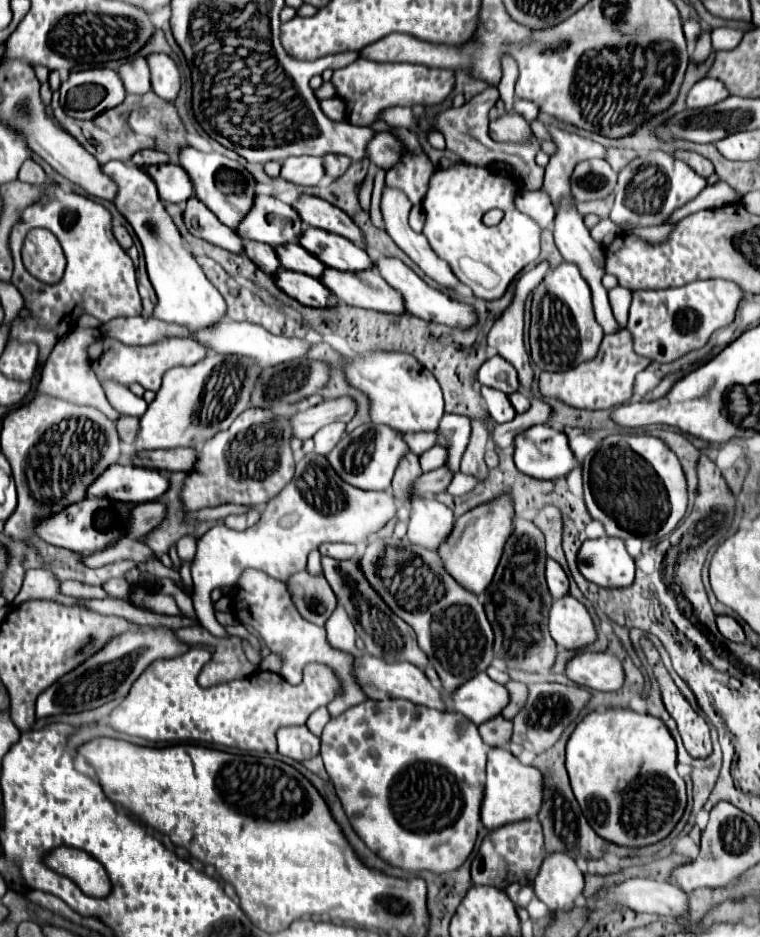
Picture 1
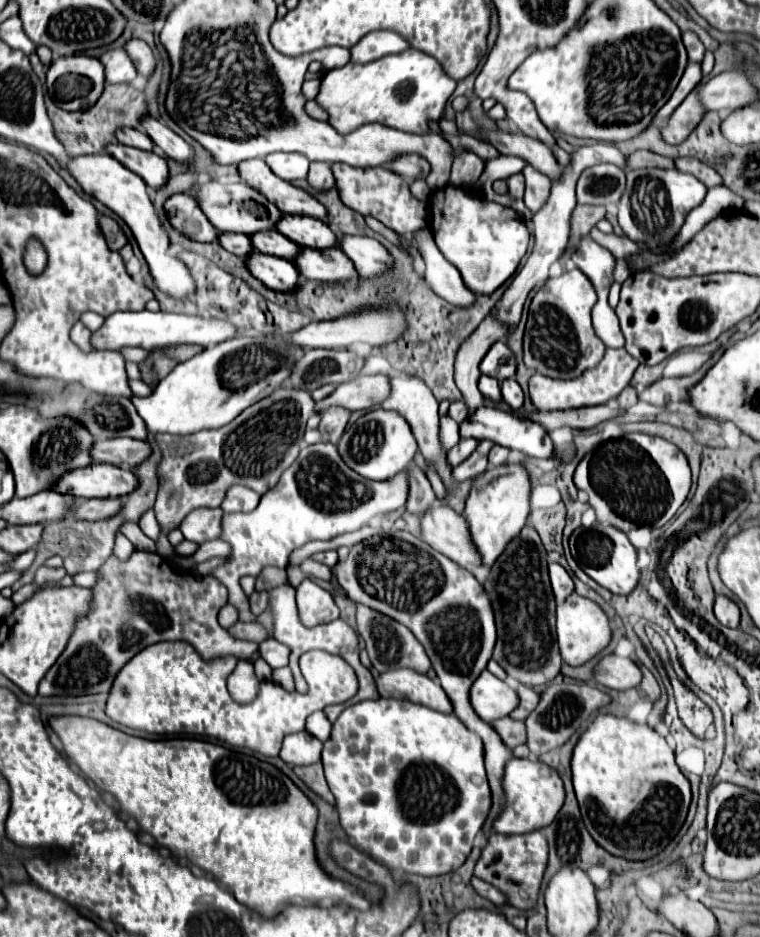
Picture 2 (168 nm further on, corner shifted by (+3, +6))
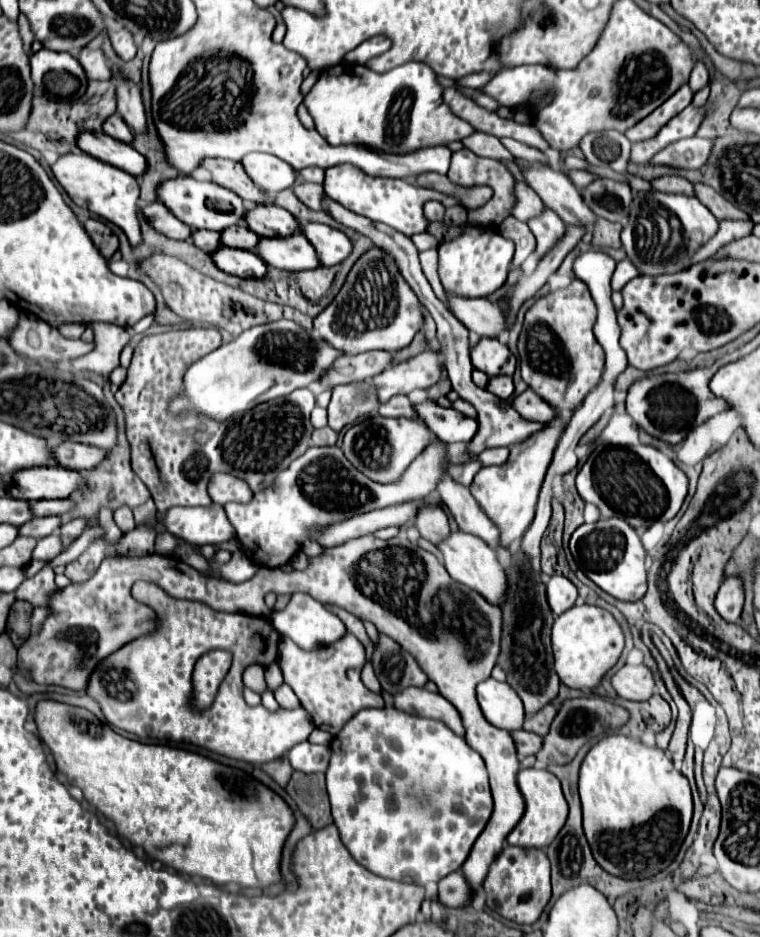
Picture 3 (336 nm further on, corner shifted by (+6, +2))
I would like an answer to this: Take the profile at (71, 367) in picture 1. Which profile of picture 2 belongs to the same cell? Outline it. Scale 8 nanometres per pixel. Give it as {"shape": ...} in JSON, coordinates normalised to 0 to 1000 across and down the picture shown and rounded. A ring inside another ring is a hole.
{"shape":[[[103,343],[97,349],[95,349],[95,353],[92,353],[92,362],[95,362],[95,366],[103,370],[103,372],[108,372],[111,377],[118,377],[118,375],[124,375],[124,370],[118,368],[118,360],[121,360],[121,355]]]}

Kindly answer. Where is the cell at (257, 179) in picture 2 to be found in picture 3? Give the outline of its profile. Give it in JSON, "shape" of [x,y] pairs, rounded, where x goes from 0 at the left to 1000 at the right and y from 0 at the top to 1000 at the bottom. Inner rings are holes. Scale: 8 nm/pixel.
{"shape":[[[267,170],[262,176],[278,185],[280,195],[312,206],[325,217],[349,217],[349,208],[343,208],[343,204],[338,204],[338,197],[322,189],[317,174],[301,170]]]}

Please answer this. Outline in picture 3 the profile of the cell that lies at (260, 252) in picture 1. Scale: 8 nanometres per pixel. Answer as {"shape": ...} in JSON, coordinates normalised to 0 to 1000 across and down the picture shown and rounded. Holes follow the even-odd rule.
{"shape":[[[259,244],[251,249],[251,257],[257,264],[267,266],[270,270],[280,270],[291,259],[288,259],[288,249],[286,247],[272,247],[272,244]]]}

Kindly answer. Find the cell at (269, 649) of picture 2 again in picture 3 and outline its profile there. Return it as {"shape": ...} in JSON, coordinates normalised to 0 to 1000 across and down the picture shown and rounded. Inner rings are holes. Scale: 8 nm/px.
{"shape":[[[364,708],[349,712],[349,727],[351,727],[351,733],[354,733],[357,737],[362,737],[364,733],[372,731],[372,720],[370,720],[370,714],[367,714]]]}

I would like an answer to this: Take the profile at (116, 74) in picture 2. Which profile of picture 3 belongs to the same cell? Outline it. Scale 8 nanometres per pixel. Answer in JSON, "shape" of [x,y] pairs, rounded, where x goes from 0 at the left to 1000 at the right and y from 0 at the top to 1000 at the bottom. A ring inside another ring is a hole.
{"shape":[[[107,52],[101,59],[101,65],[107,67],[112,80],[117,84],[146,84],[146,67],[136,59],[133,52]]]}

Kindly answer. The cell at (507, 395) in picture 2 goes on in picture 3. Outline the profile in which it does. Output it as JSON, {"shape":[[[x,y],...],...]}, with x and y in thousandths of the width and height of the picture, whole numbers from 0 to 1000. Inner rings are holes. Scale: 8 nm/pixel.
{"shape":[[[654,400],[654,402],[646,402],[641,413],[638,413],[643,419],[654,422],[657,426],[670,426],[675,422],[675,404],[667,402],[667,400]]]}

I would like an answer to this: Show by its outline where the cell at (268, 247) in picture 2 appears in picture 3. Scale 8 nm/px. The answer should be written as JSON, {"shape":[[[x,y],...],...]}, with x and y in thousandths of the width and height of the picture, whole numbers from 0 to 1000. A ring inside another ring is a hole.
{"shape":[[[312,238],[312,240],[299,242],[299,244],[291,247],[291,261],[296,261],[296,264],[336,268],[338,257],[341,257],[341,251],[328,247],[320,238]]]}

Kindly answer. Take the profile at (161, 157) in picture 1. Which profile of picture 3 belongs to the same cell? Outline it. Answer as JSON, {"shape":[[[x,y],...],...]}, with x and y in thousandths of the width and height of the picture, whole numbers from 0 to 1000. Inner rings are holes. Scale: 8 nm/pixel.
{"shape":[[[159,123],[143,125],[143,127],[136,131],[136,140],[138,140],[143,146],[157,148],[157,150],[162,150],[162,153],[172,153],[172,148],[175,148],[175,142],[170,140],[170,136],[167,136],[167,131],[159,127]]]}

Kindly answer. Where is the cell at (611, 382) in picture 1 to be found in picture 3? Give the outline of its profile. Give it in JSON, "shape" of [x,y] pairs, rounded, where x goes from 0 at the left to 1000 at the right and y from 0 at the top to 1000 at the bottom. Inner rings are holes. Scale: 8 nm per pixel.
{"shape":[[[699,415],[688,417],[686,422],[680,422],[675,426],[675,434],[678,439],[691,445],[693,449],[704,449],[704,451],[720,451],[720,447],[728,445],[728,434],[722,434],[709,422],[704,422]]]}

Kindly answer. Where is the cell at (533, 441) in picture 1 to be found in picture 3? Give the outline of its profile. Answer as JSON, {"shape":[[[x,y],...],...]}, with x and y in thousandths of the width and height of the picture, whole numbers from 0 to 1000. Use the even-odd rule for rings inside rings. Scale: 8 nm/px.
{"shape":[[[562,426],[551,432],[543,432],[543,436],[554,445],[554,449],[572,462],[572,466],[580,469],[583,473],[617,471],[628,462],[628,449],[620,445],[604,443],[593,434],[588,436]]]}

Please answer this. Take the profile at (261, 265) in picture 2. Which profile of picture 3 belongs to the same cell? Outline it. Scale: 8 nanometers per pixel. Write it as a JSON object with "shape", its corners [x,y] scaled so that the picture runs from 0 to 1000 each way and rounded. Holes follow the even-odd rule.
{"shape":[[[288,264],[286,268],[278,270],[280,281],[301,291],[301,293],[312,293],[312,296],[346,296],[351,289],[351,283],[330,268],[312,268],[304,264]]]}

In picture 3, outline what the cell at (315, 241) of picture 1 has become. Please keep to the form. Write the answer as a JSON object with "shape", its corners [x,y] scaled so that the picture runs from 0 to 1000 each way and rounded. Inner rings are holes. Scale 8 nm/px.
{"shape":[[[336,219],[322,227],[322,238],[341,253],[378,253],[393,244],[391,234],[364,219]]]}

